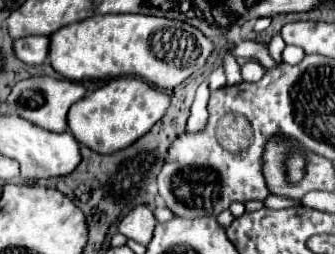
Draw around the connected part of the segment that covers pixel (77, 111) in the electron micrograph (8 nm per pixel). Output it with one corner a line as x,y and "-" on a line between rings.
117,77
95,89
89,97
83,97
69,109
69,129
75,139
91,151
109,155
133,145
143,137
167,111
169,95
151,87
137,77

